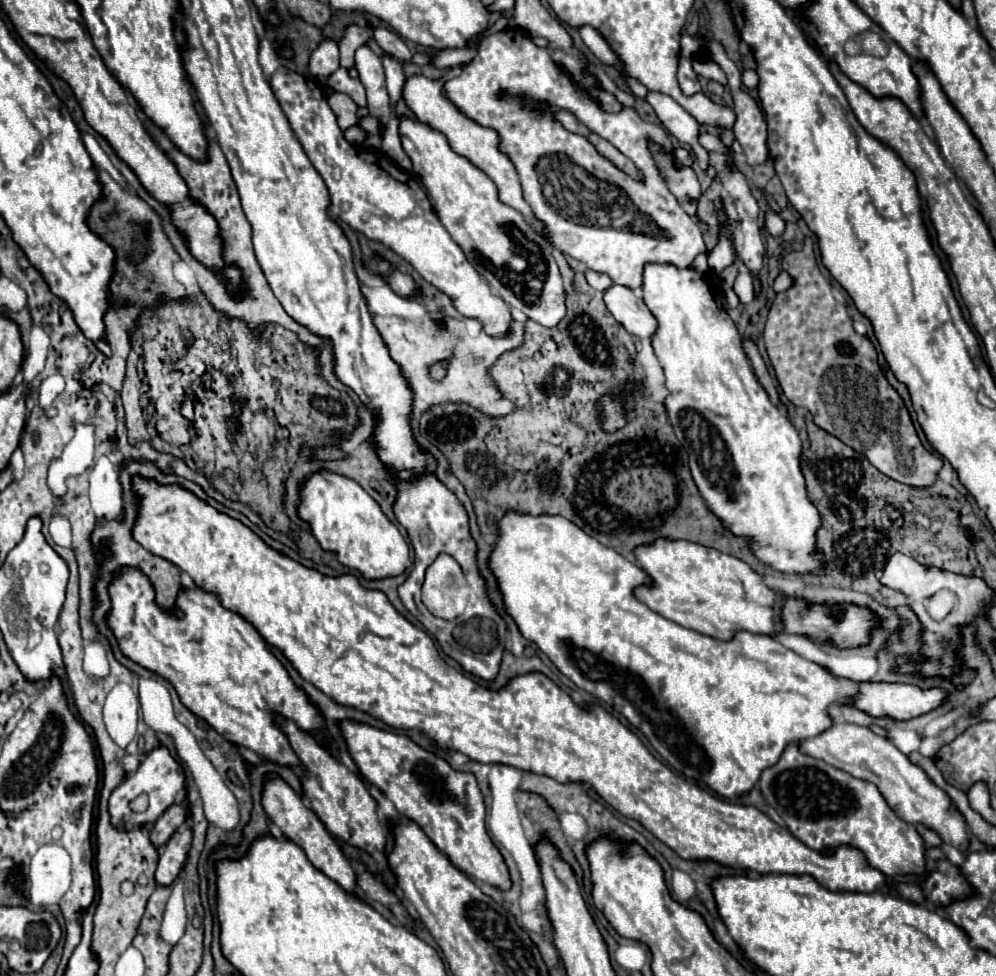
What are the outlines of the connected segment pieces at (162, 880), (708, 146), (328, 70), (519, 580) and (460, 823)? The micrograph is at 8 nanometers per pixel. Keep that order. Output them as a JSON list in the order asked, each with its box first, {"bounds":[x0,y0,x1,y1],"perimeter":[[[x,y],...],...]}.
[{"bounds":[155,828,193,886],"perimeter":[[[181,828],[169,838],[169,842],[165,844],[165,850],[161,850],[159,866],[155,872],[157,884],[169,886],[179,876],[179,872],[187,860],[187,852],[191,848],[191,840],[193,840],[191,828]]]},{"bounds":[699,134,729,152],"perimeter":[[[701,134],[701,136],[699,136],[699,144],[701,144],[705,150],[709,150],[709,152],[729,152],[729,148],[727,148],[725,144],[721,144],[719,138],[713,136],[713,134]]]},{"bounds":[311,38,339,82],"perimeter":[[[323,38],[311,54],[311,76],[325,82],[339,68],[339,46],[331,38]]]},{"bounds":[489,510,949,798],"perimeter":[[[511,510],[499,520],[499,532],[501,532],[499,534],[499,544],[495,546],[495,550],[491,554],[491,564],[489,566],[495,572],[497,580],[499,580],[499,588],[503,592],[503,600],[505,600],[505,608],[513,616],[513,620],[517,622],[521,634],[527,640],[535,642],[539,646],[539,650],[543,650],[549,656],[549,660],[557,666],[557,670],[561,670],[561,674],[565,674],[581,690],[601,698],[609,706],[613,702],[613,710],[623,714],[629,720],[631,726],[641,730],[645,734],[645,738],[649,740],[649,744],[663,756],[663,760],[669,766],[673,766],[677,772],[681,772],[683,776],[687,776],[691,780],[707,784],[713,792],[717,792],[717,794],[721,794],[725,798],[737,798],[737,796],[749,792],[753,788],[753,784],[759,780],[761,772],[779,760],[779,756],[781,756],[781,752],[783,752],[783,748],[787,744],[803,742],[807,738],[815,738],[821,732],[825,732],[833,724],[833,718],[829,714],[829,706],[853,704],[855,708],[859,708],[861,712],[865,712],[865,714],[869,714],[873,718],[911,720],[911,718],[923,716],[923,714],[939,708],[949,698],[949,692],[943,690],[943,688],[923,690],[923,688],[919,688],[915,684],[903,684],[903,682],[855,682],[855,680],[849,680],[849,678],[843,678],[843,676],[835,676],[825,666],[815,664],[811,660],[805,660],[803,656],[799,656],[793,650],[785,648],[781,642],[775,642],[771,636],[761,636],[761,634],[751,634],[751,632],[737,632],[737,636],[733,640],[723,642],[723,640],[705,636],[701,632],[695,632],[691,628],[683,628],[683,626],[675,624],[673,620],[653,612],[651,608],[647,608],[643,602],[637,600],[635,588],[651,582],[651,578],[637,564],[623,558],[613,548],[607,548],[601,542],[597,542],[595,538],[587,536],[581,528],[577,528],[575,524],[571,524],[563,516],[529,516],[529,514],[517,514],[517,512]]]},{"bounds":[341,722,511,890],"perimeter":[[[343,722],[341,730],[361,774],[395,804],[401,816],[419,824],[453,864],[489,886],[501,890],[511,886],[503,856],[487,834],[485,802],[473,774],[453,770],[443,758],[423,750],[401,734],[357,722]]]}]

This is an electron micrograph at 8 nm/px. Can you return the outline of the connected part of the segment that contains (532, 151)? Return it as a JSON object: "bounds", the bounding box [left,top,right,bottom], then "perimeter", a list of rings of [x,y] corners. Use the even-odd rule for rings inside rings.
{"bounds":[445,28,707,288],"perimeter":[[[507,28],[485,36],[481,40],[477,56],[463,68],[457,78],[445,84],[447,98],[465,116],[469,116],[481,126],[489,126],[499,132],[501,150],[511,158],[521,178],[523,198],[531,204],[535,216],[547,224],[555,248],[559,248],[567,256],[573,256],[579,262],[585,262],[587,268],[607,274],[615,284],[623,284],[629,288],[641,286],[641,272],[643,264],[647,262],[669,262],[679,268],[689,268],[699,254],[707,254],[701,228],[681,208],[681,204],[669,192],[667,184],[663,184],[663,176],[659,176],[659,168],[655,168],[655,160],[651,160],[651,152],[647,152],[647,136],[651,136],[651,140],[659,140],[659,144],[663,144],[667,152],[673,152],[667,132],[657,124],[641,120],[639,114],[627,106],[619,112],[603,112],[589,94],[579,92],[581,88],[577,86],[577,82],[551,60],[547,48],[535,46],[533,40],[517,28]],[[519,98],[531,100],[535,108],[527,108]],[[559,110],[571,112],[583,126],[589,128],[589,132],[599,134],[603,140],[619,148],[619,152],[623,152],[635,162],[643,180],[627,176],[623,170],[615,168],[615,164],[611,164],[605,156],[599,156],[597,148],[585,136],[567,132],[567,128],[563,128],[563,124],[559,124],[559,120],[555,118]],[[577,166],[581,166],[595,180],[575,180],[573,172],[579,172]]]}

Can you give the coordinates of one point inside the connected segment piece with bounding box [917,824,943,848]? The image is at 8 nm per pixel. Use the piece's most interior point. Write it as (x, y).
(931, 838)

